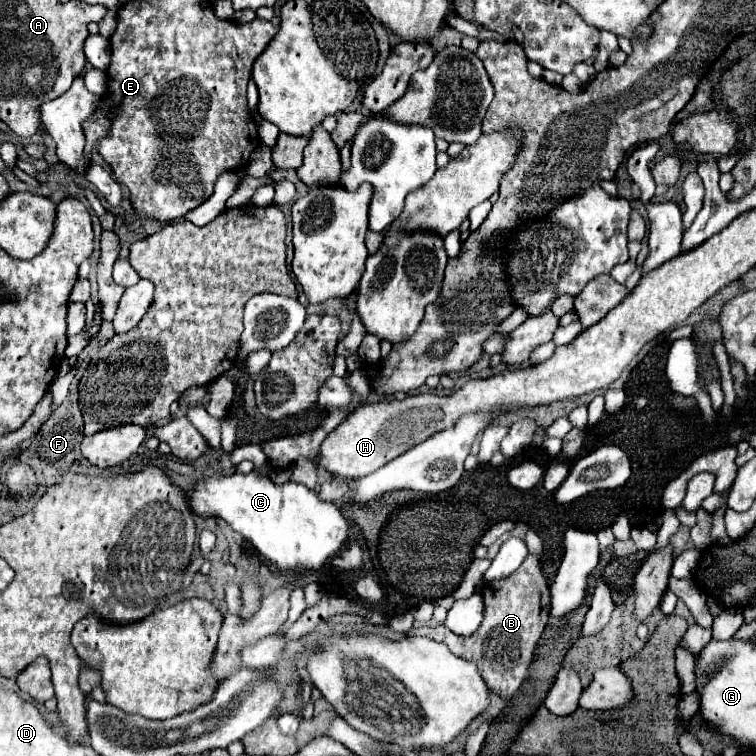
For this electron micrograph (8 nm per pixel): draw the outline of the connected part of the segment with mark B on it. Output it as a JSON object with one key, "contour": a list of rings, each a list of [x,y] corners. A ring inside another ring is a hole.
{"contour":[[[528,555],[524,563],[518,567],[518,571],[514,571],[506,579],[486,583],[482,589],[482,599],[484,599],[484,619],[470,637],[458,637],[450,633],[444,625],[438,629],[414,627],[404,637],[424,635],[448,645],[452,653],[476,663],[480,675],[486,679],[486,683],[494,693],[502,695],[504,699],[512,699],[514,693],[524,683],[524,679],[528,677],[536,645],[542,637],[550,613],[548,581],[544,577],[540,557]]]}

